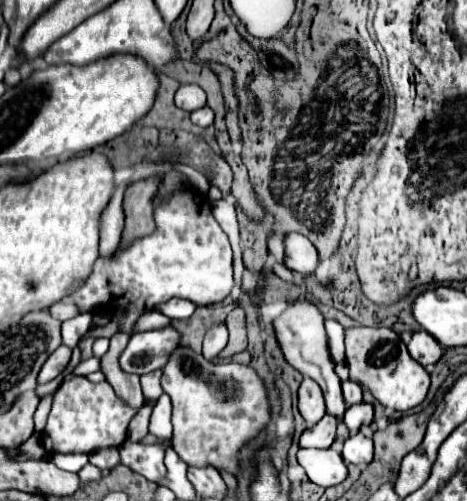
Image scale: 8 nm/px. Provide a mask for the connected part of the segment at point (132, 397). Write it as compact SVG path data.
M117 332L113 338L111 338L111 346L107 350L107 354L101 358L101 364L103 364L103 374L107 378L107 382L113 386L115 394L131 408L139 410L143 404L145 404L145 398L141 394L141 386L139 386L139 376L137 374L127 374L119 368L119 354L121 350L127 346L129 338L127 334L121 334Z

